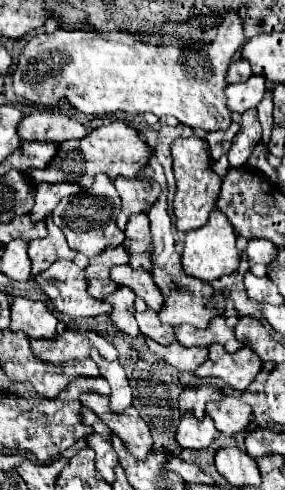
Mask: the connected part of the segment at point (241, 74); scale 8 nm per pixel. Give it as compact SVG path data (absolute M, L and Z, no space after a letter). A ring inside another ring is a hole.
M239 59L239 61L233 61L229 71L227 71L227 81L229 83L239 83L239 81L245 81L249 79L253 73L251 73L251 65L247 59Z

